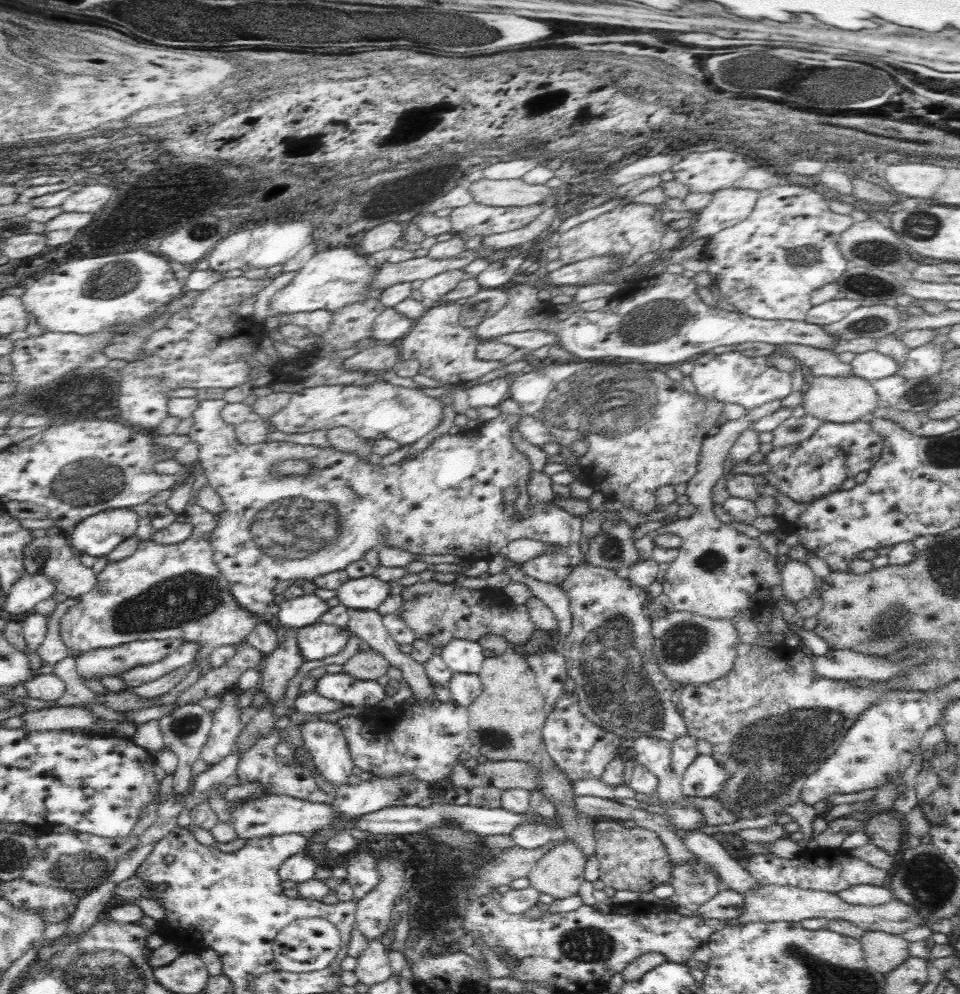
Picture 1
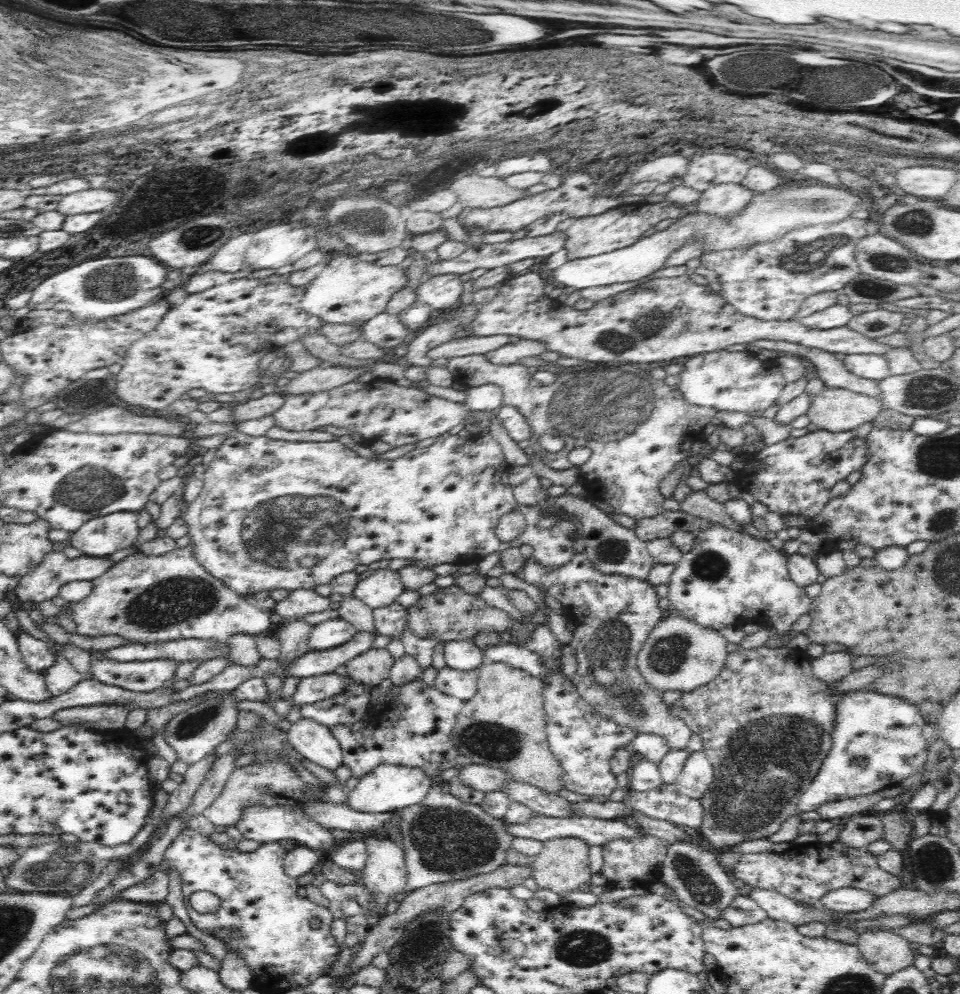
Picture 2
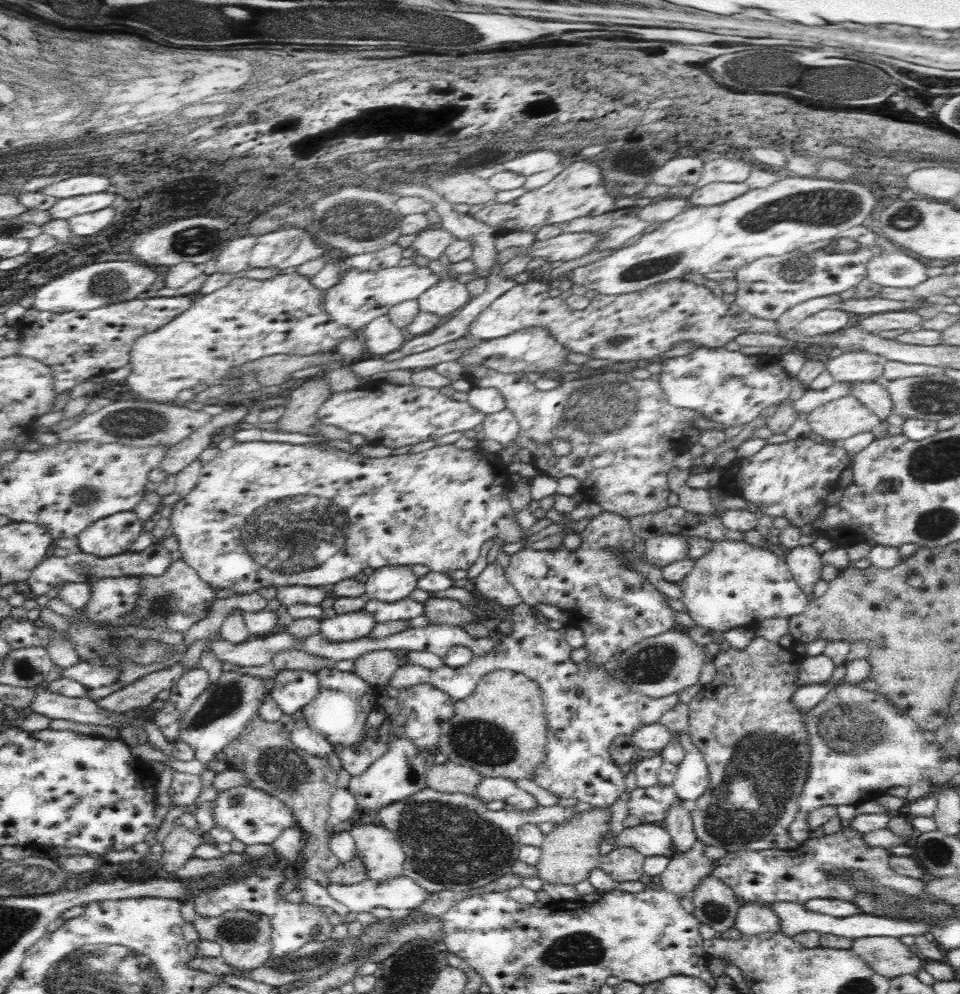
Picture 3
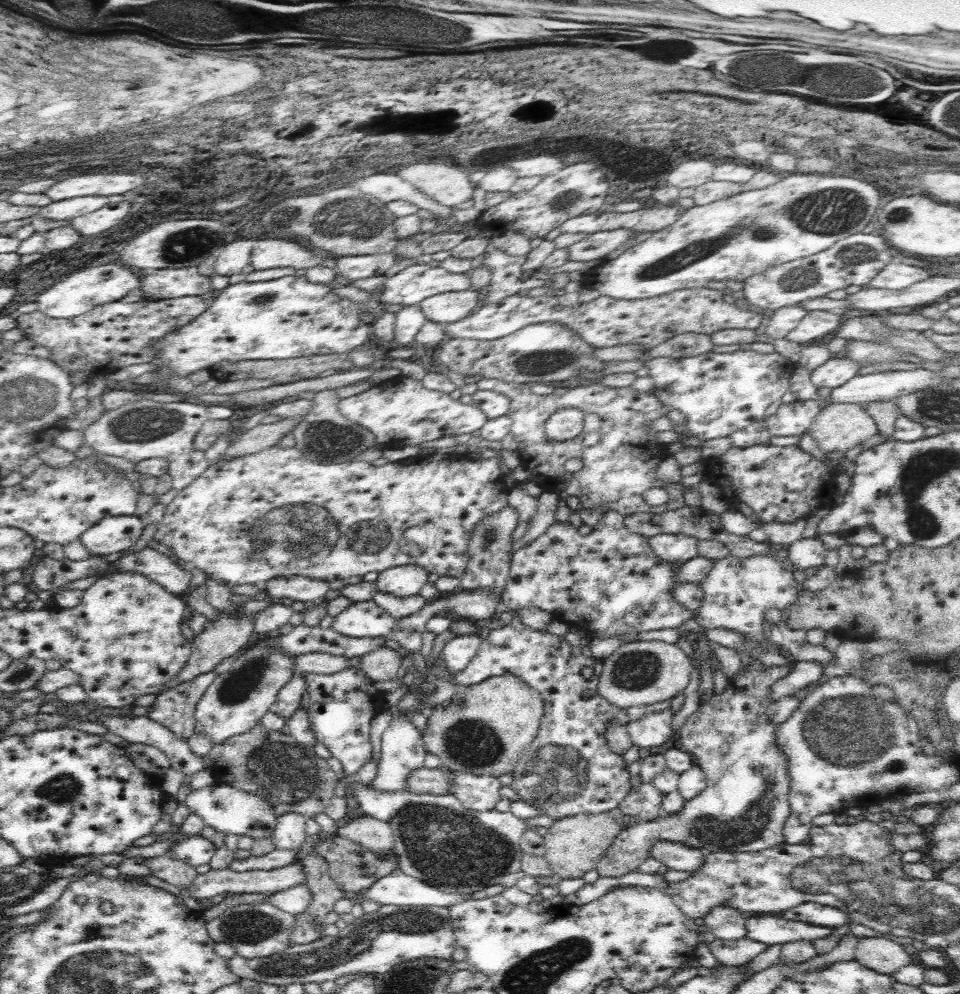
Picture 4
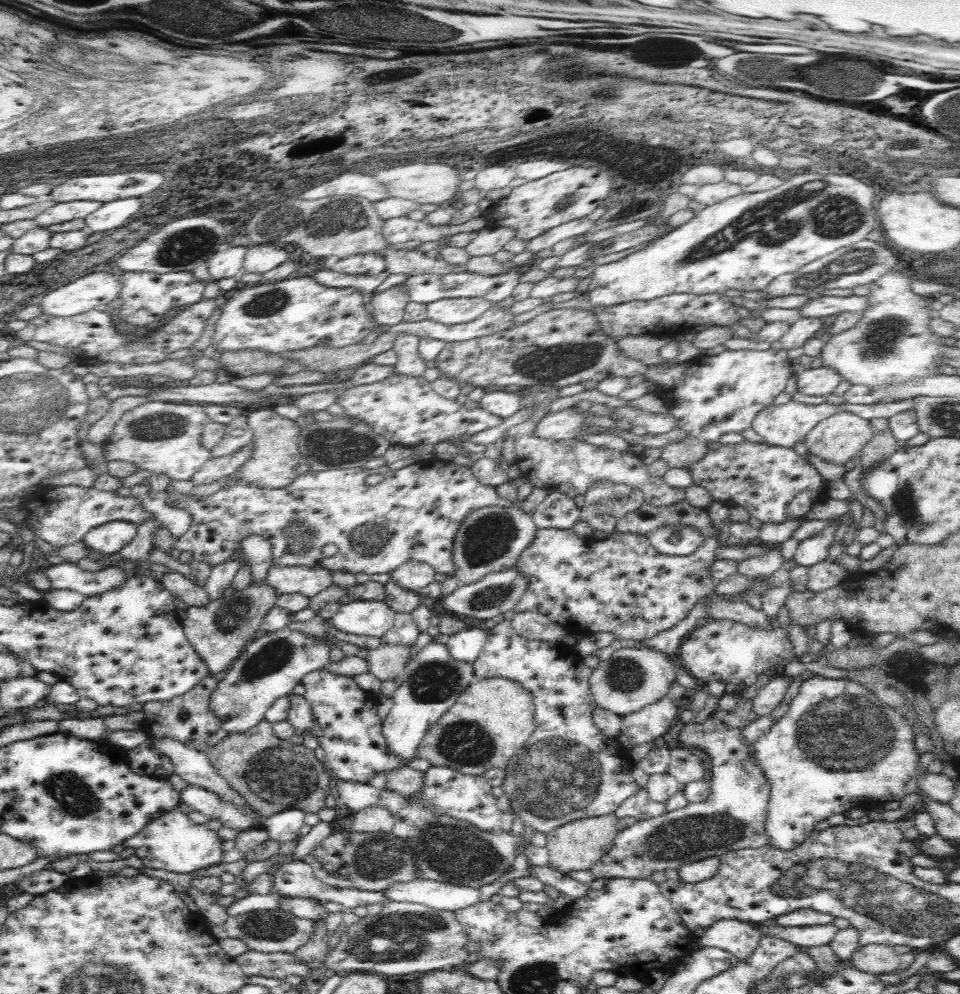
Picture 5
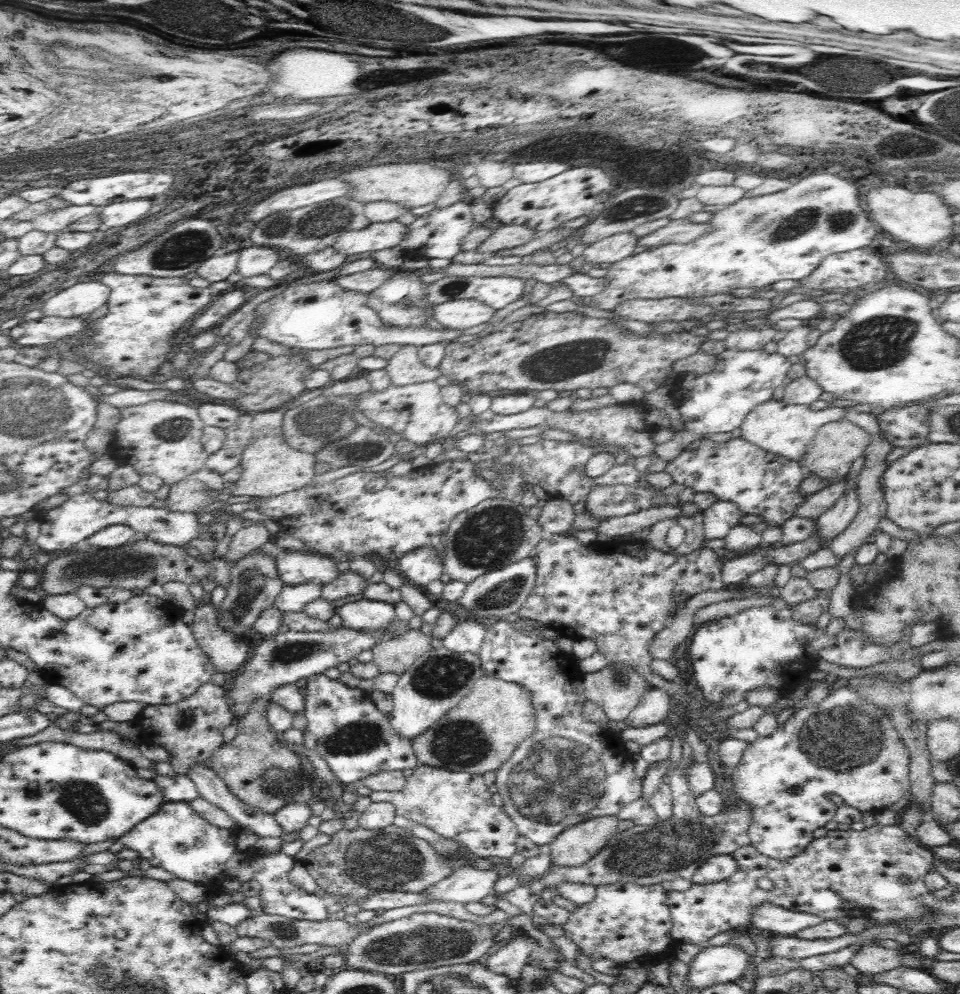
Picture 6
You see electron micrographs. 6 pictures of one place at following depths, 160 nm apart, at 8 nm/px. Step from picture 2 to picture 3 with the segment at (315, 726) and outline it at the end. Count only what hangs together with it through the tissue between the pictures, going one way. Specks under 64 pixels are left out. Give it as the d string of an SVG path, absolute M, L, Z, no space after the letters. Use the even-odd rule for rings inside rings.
M301 715L296 716L289 727L292 743L305 754L327 759L332 753L331 745L320 734L313 732Z

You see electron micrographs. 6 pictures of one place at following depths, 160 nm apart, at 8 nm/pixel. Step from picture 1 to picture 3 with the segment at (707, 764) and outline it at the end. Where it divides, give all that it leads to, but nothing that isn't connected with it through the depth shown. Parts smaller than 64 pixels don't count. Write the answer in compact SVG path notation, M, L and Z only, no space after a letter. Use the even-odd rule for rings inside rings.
M674 732L674 738L685 750L685 758L677 766L672 788L682 801L696 800L706 792L709 785L709 773L706 762L698 749L694 747L688 734Z

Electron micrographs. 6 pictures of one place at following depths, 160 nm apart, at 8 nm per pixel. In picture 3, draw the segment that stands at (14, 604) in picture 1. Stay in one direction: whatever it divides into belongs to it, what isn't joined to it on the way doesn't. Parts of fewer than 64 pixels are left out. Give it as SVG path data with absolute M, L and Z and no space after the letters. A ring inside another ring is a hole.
M152 543L149 547L141 550L133 549L123 552L122 554L113 557L96 556L96 554L84 554L82 551L76 554L68 553L63 557L56 557L49 553L42 558L42 562L35 566L35 569L31 572L31 575L27 578L26 584L30 586L30 590L40 596L40 594L46 594L49 590L52 590L60 582L68 580L71 583L83 582L92 584L94 580L100 580L100 578L112 578L120 576L155 576L161 577L172 564L170 557L170 551L161 545Z

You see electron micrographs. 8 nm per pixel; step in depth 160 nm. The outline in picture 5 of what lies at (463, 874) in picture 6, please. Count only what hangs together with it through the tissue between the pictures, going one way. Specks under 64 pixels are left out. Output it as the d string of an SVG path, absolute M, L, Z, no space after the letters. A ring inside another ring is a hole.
M422 879L396 883L384 894L394 902L424 905L434 910L455 912L480 902L480 889L460 886L436 879Z

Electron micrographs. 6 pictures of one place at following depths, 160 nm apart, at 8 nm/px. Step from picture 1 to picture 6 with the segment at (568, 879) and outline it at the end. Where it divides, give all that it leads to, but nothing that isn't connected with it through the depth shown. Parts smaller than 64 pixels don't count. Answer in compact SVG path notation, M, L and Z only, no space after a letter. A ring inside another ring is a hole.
M617 815L600 816L564 830L550 844L551 862L558 866L582 866L596 856L617 834Z

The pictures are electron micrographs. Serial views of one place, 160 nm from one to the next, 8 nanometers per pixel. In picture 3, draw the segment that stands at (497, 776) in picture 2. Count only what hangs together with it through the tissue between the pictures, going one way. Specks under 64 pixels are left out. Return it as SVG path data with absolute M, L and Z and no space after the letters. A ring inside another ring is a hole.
M447 761L436 766L430 764L427 770L426 787L442 793L476 794L476 786L483 780L478 772Z

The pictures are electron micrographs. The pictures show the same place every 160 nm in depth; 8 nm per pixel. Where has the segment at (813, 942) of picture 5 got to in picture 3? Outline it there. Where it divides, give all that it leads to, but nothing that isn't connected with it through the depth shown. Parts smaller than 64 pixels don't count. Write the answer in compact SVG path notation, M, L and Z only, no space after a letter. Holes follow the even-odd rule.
M748 903L738 909L735 929L742 935L774 934L781 930L781 922L768 906Z

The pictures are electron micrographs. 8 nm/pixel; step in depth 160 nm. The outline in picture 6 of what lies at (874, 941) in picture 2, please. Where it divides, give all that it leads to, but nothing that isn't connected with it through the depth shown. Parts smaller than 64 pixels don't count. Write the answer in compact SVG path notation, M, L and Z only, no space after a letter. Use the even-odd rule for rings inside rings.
M866 944L852 954L849 962L860 974L875 975L898 967L898 956L899 950Z

